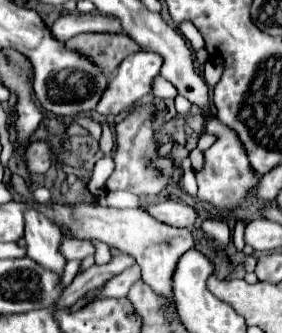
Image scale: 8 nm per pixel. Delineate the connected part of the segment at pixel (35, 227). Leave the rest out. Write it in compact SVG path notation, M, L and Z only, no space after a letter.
M34 208L26 210L24 222L26 222L24 238L28 246L28 256L40 266L62 274L66 258L58 252L62 240L58 226L54 226L54 222L50 222L50 218L46 218L44 214L38 214Z

